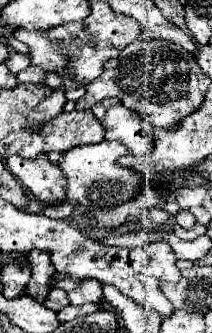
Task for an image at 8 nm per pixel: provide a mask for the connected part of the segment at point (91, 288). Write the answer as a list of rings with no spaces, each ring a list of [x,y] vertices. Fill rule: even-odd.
[[[86,279],[78,289],[68,293],[68,299],[72,305],[84,305],[84,303],[96,303],[100,309],[104,309],[104,297],[102,297],[102,285],[96,279]]]

